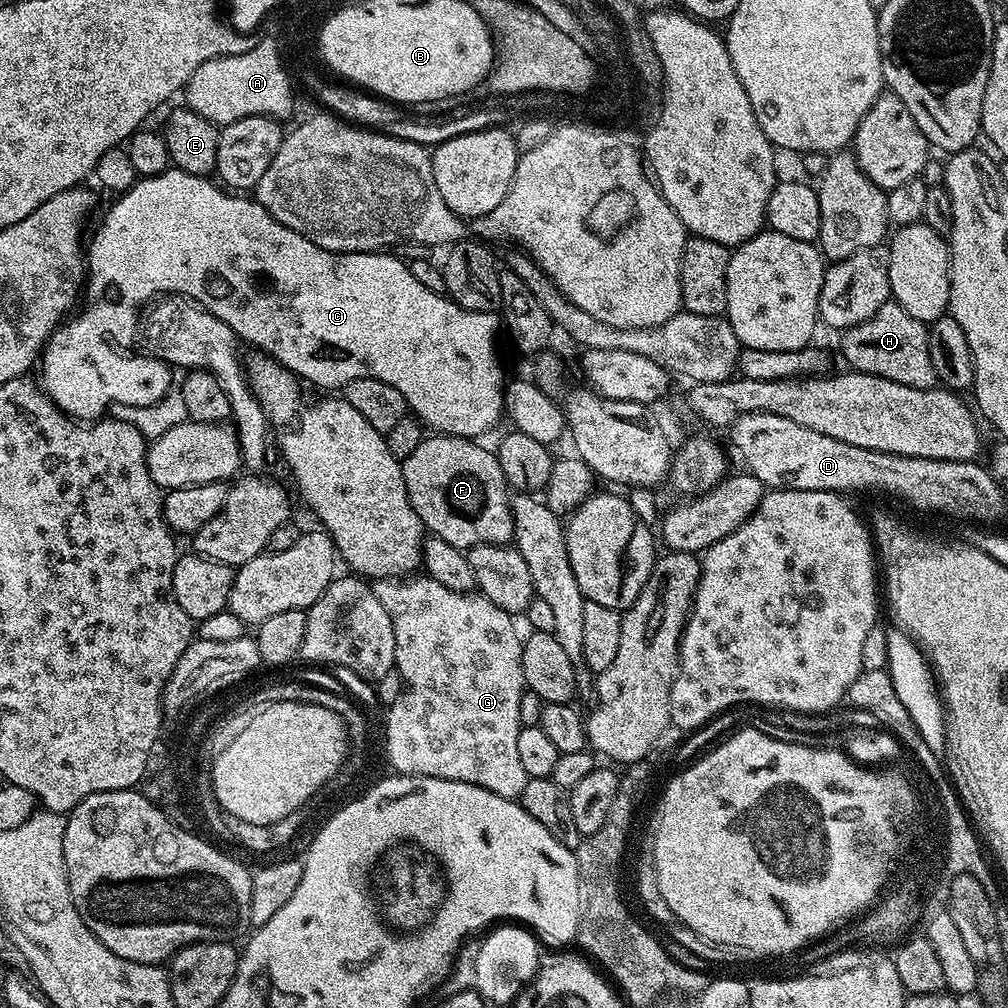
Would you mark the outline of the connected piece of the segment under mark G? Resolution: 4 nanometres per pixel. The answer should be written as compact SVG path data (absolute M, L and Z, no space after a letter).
M426 574L378 580L372 584L372 592L382 602L386 614L390 614L390 622L394 626L394 642L396 643L395 671L400 673L406 689L387 709L388 725L384 728L384 748L388 751L389 762L392 763L391 771L401 776L429 776L454 782L466 782L490 790L507 800L519 801L522 790L527 786L529 779L526 770L522 770L522 761L518 759L518 734L521 730L519 702L522 701L526 685L522 674L522 636L521 633L516 633L517 621L509 612L494 606L494 602L490 602L475 591L446 590L446 586L442 586L442 582L434 582Z

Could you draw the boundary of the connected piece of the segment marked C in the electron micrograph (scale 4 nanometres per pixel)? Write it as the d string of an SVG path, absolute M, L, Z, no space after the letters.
M169 166L160 176L145 176L137 179L133 188L119 193L113 199L116 201L105 210L100 225L93 232L91 229L90 239L86 244L86 279L82 285L80 313L78 313L78 308L75 315L65 319L60 327L53 332L38 361L38 372L40 368L38 383L40 387L66 415L81 422L91 422L101 419L107 413L104 411L111 404L125 408L145 408L151 404L156 404L162 397L168 395L173 387L170 377L159 376L156 372L140 372L140 368L136 364L129 366L128 373L125 376L119 376L116 373L116 368L120 368L123 364L128 364L132 360L131 354L124 351L127 350L132 335L135 332L137 335L138 317L141 315L142 309L161 294L171 294L173 296L189 296L197 304L201 304L206 310L210 310L210 314L222 318L222 322L226 322L226 326L230 326L230 330L234 330L237 337L245 345L253 344L251 346L253 349L262 351L267 356L273 356L283 368L290 370L301 381L307 382L309 380L310 383L317 384L320 388L343 389L346 383L346 375L344 376L345 364L348 367L349 373L347 375L349 377L369 376L370 378L378 378L382 382L390 382L390 386L394 386L394 390L398 390L398 394L402 394L402 398L409 406L411 415L415 416L421 424L431 429L433 433L445 436L480 438L483 432L490 431L499 422L500 416L502 420L505 415L504 389L506 387L506 375L504 376L504 364L500 361L500 348L496 345L496 335L499 332L501 335L502 332L502 320L496 312L471 312L460 307L455 300L447 295L440 295L435 293L434 290L427 289L422 282L418 282L418 279L414 278L409 265L399 255L396 255L397 257L388 256L392 254L384 250L374 252L331 252L326 250L322 246L310 242L310 238L298 234L298 230L290 230L290 226L275 220L251 195L237 194L235 191L225 190L219 183L216 183L217 185L211 184L212 182L209 177L186 174L180 168Z

